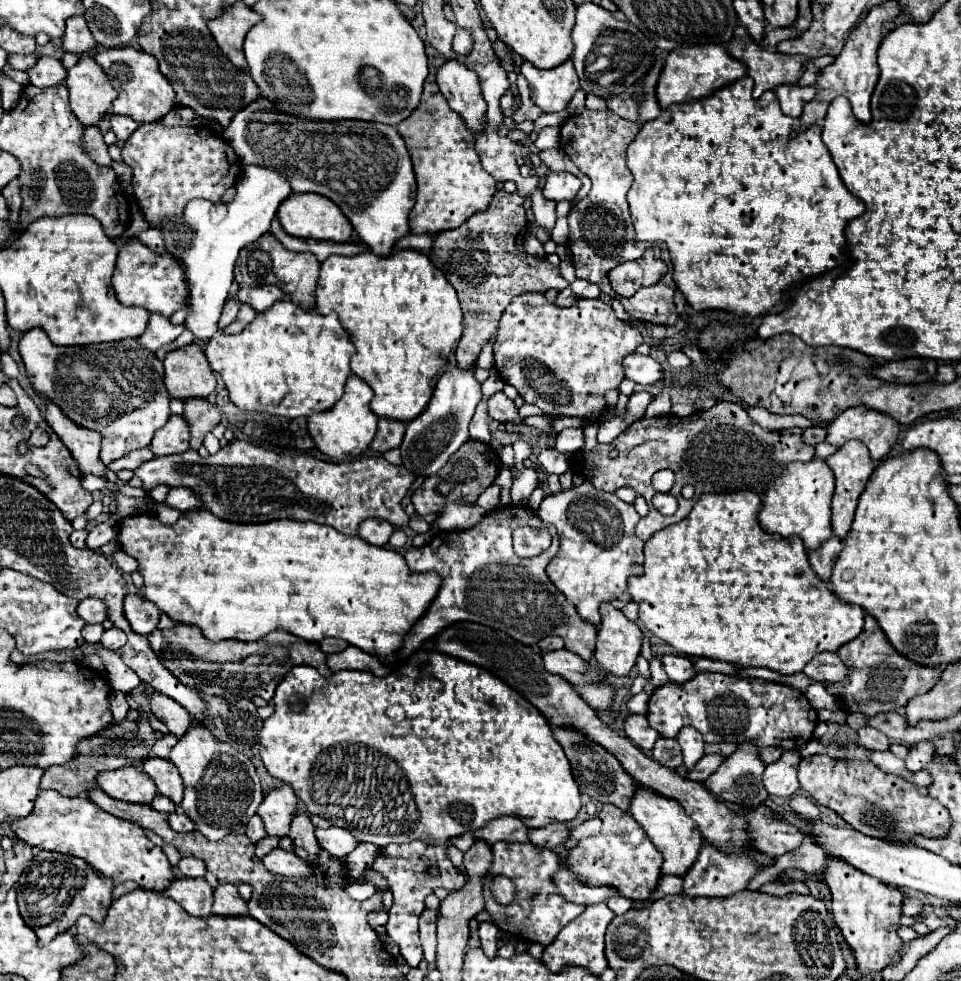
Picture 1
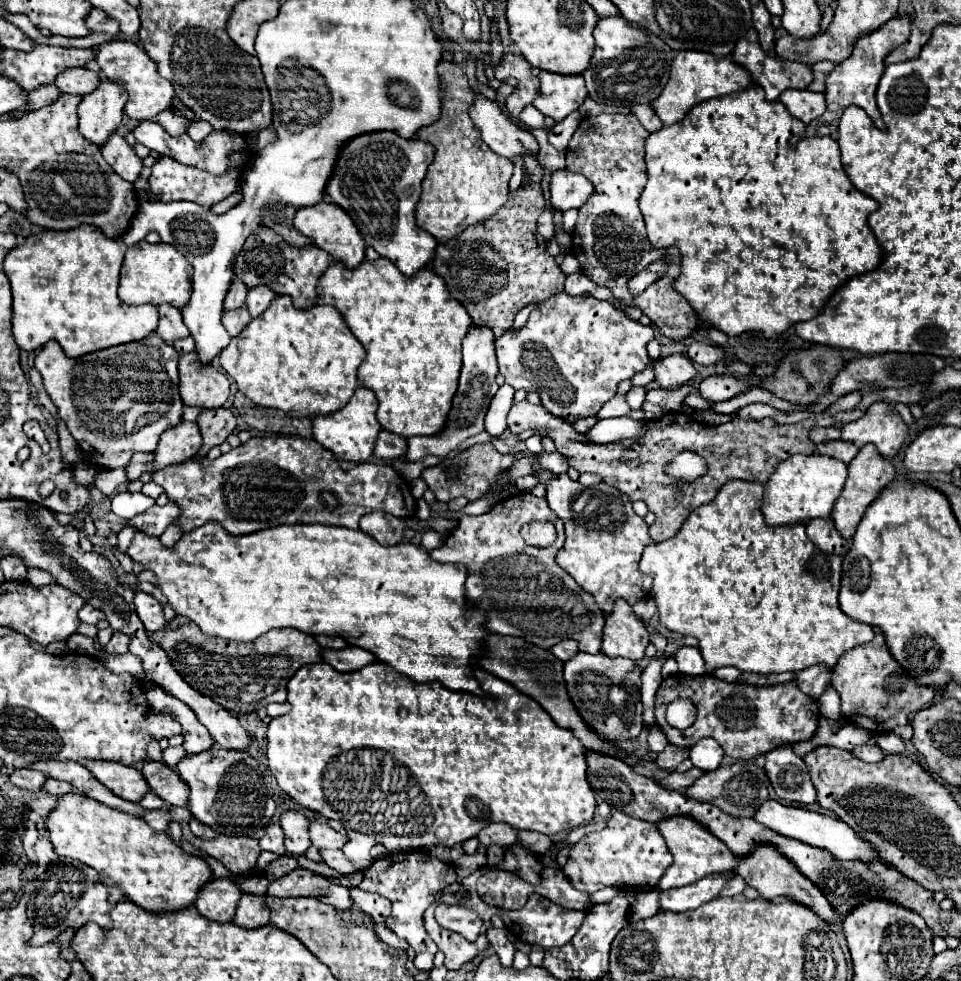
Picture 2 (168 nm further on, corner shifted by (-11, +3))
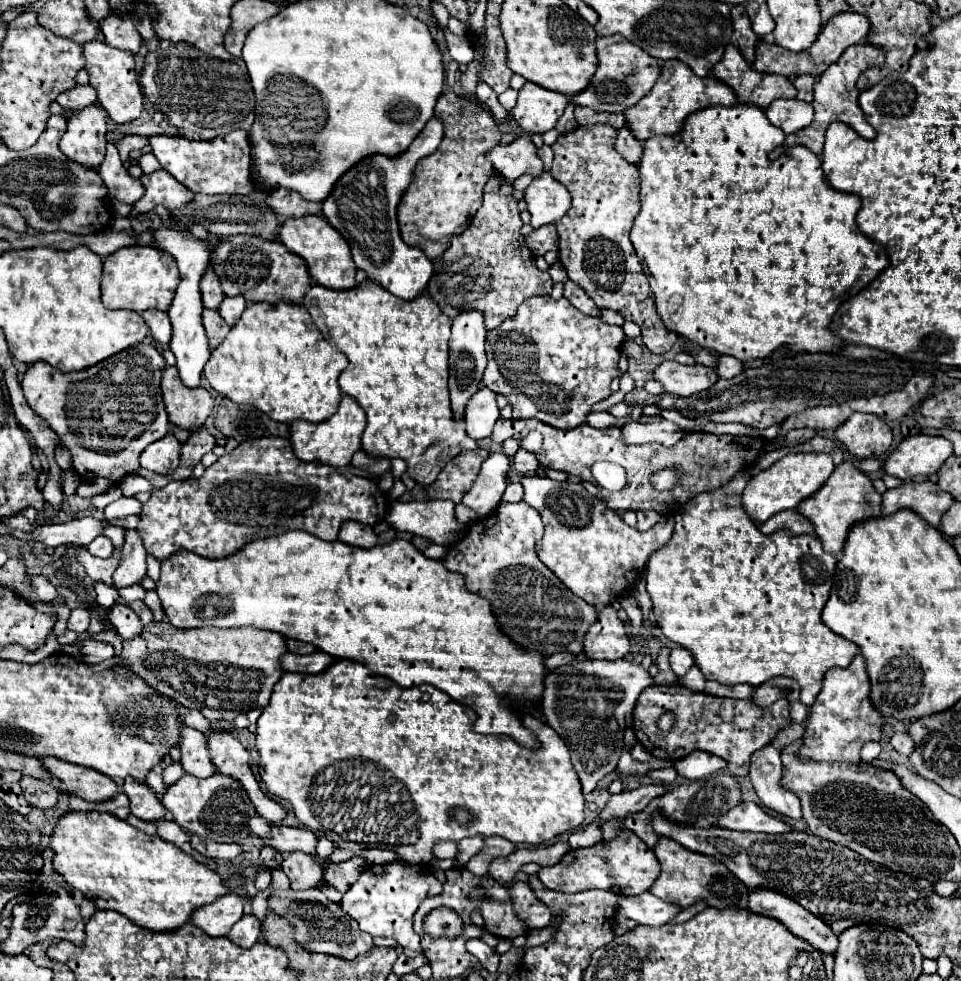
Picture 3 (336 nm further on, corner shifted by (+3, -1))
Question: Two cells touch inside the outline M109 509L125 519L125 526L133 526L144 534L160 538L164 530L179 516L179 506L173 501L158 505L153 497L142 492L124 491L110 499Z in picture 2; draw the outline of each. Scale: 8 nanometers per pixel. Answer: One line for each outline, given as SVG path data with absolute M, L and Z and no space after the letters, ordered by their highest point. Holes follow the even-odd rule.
M130 491L115 493L109 499L109 502L112 502L109 509L125 520L136 518L136 516L148 511L149 507L153 507L156 504L153 497L148 497L142 492L131 493Z
M168 501L163 506L154 504L136 518L125 520L125 526L133 526L144 534L160 538L177 516L179 516L179 506L173 501Z

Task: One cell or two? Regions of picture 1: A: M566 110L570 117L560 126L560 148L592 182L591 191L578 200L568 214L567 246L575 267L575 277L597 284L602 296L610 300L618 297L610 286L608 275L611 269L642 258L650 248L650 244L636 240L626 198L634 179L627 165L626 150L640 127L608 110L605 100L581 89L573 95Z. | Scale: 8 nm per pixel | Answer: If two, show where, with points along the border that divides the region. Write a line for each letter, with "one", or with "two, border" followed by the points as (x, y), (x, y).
A: two, border (607, 110), (585, 109), (578, 114), (570, 116)

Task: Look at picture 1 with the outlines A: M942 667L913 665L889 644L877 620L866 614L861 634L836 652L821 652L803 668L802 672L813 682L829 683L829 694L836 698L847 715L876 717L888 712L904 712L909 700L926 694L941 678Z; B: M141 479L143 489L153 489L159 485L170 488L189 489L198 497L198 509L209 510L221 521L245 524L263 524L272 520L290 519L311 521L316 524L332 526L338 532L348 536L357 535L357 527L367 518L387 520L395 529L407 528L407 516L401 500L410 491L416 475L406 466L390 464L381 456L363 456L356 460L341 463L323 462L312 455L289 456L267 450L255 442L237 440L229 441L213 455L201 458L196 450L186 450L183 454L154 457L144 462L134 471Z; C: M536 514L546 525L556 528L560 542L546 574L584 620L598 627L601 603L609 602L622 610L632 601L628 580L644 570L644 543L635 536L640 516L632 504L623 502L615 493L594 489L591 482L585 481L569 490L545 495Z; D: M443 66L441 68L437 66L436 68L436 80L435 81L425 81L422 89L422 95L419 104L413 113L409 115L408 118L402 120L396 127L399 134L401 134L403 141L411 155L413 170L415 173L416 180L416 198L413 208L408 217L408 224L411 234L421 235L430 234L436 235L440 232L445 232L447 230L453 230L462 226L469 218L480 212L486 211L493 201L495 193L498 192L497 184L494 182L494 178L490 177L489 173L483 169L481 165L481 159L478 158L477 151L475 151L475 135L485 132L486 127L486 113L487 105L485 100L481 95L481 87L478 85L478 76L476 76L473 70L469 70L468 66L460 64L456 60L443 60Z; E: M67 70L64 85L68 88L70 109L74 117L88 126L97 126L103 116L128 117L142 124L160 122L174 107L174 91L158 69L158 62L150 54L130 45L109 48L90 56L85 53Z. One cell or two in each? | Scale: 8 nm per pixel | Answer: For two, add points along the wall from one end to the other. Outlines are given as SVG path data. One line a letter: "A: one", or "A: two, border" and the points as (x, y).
A: two, border (836, 652), (847, 672), (843, 678), (829, 683)
B: one
C: one
D: two, border (435, 80), (445, 101), (474, 135)
E: two, border (92, 57), (116, 90), (117, 95), (111, 105), (112, 114)

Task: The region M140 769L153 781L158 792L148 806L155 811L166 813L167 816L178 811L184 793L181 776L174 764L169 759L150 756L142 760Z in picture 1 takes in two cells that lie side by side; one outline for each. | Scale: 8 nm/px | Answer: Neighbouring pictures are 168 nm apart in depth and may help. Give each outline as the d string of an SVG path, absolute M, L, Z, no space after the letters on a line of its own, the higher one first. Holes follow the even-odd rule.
M154 756L142 760L142 773L153 781L157 792L161 796L167 796L175 805L181 805L183 798L182 779L177 768L169 760L156 758Z
M157 793L155 798L149 803L149 807L153 808L153 810L158 812L163 812L171 814L179 810L179 806L175 805L174 802L171 802L167 796L161 796L161 794Z

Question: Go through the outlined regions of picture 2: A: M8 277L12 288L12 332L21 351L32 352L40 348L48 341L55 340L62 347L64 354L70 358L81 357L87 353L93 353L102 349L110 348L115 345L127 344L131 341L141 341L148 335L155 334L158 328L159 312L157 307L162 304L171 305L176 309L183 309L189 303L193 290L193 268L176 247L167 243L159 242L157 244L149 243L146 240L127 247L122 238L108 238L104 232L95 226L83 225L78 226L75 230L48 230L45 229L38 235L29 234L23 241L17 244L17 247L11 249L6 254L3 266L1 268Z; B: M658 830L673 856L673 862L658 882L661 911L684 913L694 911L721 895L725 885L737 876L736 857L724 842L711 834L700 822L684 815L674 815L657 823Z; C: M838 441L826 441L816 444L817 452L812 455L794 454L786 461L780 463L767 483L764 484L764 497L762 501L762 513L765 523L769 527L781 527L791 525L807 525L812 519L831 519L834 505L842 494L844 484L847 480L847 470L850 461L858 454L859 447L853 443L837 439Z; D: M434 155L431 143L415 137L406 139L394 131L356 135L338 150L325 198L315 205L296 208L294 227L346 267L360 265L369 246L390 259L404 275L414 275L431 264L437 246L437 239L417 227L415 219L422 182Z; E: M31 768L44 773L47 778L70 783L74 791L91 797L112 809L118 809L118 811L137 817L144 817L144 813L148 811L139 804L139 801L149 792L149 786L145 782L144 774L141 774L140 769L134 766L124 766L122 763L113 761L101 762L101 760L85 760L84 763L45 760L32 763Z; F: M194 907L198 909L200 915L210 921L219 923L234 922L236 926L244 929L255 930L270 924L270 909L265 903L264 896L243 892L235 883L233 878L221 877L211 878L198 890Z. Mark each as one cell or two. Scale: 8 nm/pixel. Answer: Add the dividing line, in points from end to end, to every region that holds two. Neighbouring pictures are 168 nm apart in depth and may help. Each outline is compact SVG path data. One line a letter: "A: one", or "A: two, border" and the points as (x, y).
A: two, border (127, 247), (120, 266), (117, 295), (128, 304), (149, 303), (156, 308)
B: two, border (734, 872), (711, 872), (690, 884), (675, 886), (661, 891)
C: two, border (816, 452), (839, 458), (847, 464)
D: two, border (324, 198), (338, 205), (351, 218), (367, 245)
E: two, border (84, 763), (84, 766), (113, 793), (125, 800), (138, 803)
F: two, border (243, 892), (235, 905), (233, 921)

